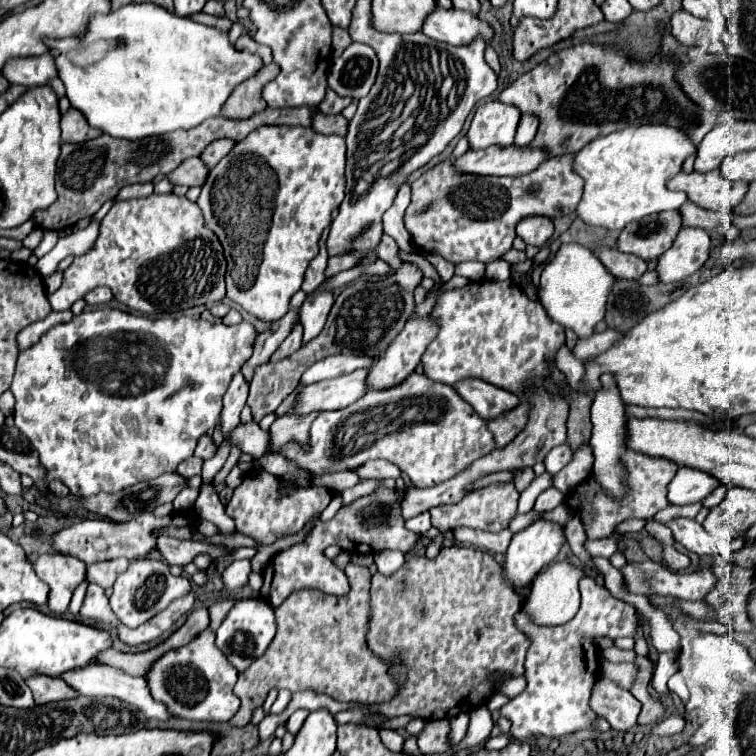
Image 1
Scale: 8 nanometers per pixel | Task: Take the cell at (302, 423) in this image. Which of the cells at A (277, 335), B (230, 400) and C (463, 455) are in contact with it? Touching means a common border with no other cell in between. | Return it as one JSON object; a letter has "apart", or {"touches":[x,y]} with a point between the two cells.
{"A":"apart","B":"apart","C":{"touches":[310,428]}}

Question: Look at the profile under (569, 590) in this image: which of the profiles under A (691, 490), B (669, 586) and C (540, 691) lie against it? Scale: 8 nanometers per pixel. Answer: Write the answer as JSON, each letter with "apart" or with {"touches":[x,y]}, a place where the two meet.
{"A":"apart","B":"apart","C":{"touches":[561,623]}}

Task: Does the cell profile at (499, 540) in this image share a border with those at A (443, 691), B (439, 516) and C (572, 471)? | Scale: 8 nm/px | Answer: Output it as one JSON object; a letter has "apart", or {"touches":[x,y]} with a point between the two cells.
{"A":{"touches":[476,547]},"B":{"touches":[480,529]},"C":"apart"}

